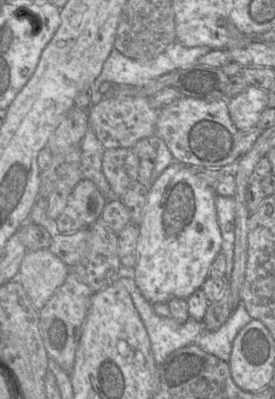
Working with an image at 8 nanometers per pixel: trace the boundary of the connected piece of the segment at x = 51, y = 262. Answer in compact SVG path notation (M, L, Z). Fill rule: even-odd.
M49 249L27 250L17 279L33 306L40 311L65 282L70 268Z

